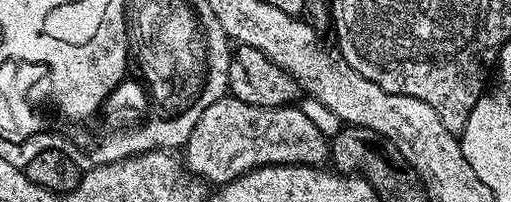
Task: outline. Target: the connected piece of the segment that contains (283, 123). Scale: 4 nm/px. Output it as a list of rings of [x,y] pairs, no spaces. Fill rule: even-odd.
[[[227,94],[212,102],[204,110],[204,114],[200,114],[197,118],[196,126],[184,145],[184,163],[189,172],[201,176],[203,180],[214,186],[227,184],[229,180],[243,176],[245,172],[250,172],[254,168],[267,168],[273,164],[322,166],[327,163],[330,154],[327,133],[322,133],[321,126],[308,113],[301,112],[298,106],[281,108],[252,106],[248,102],[240,102],[236,97]]]

